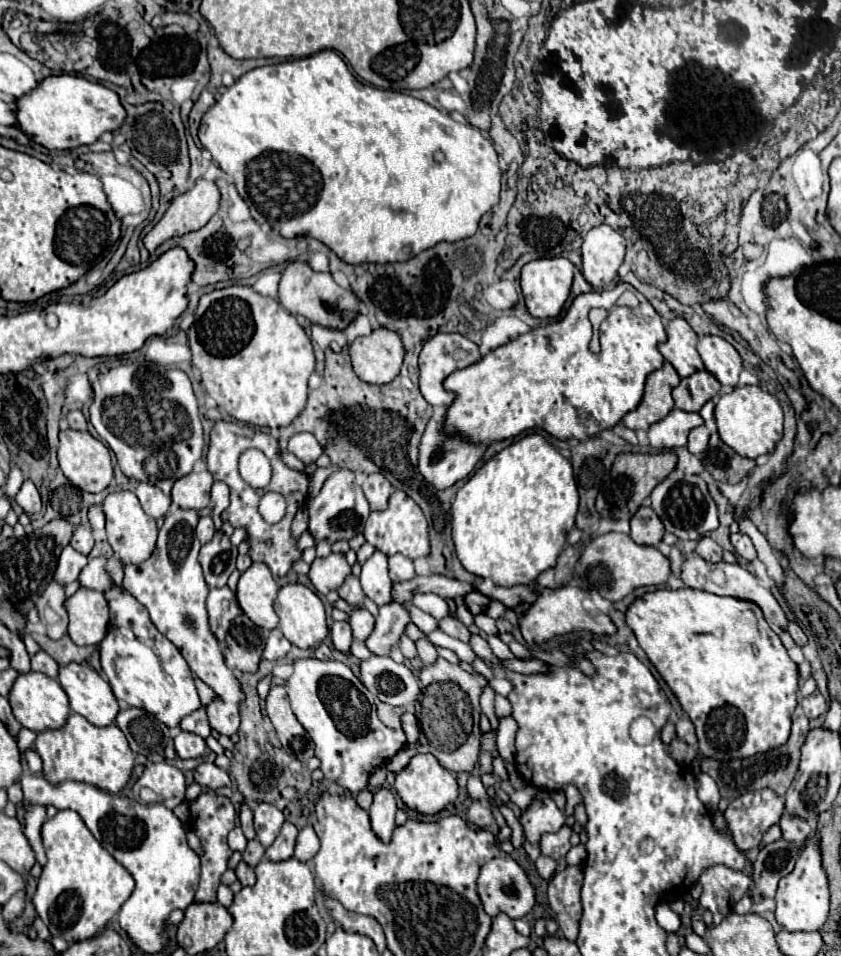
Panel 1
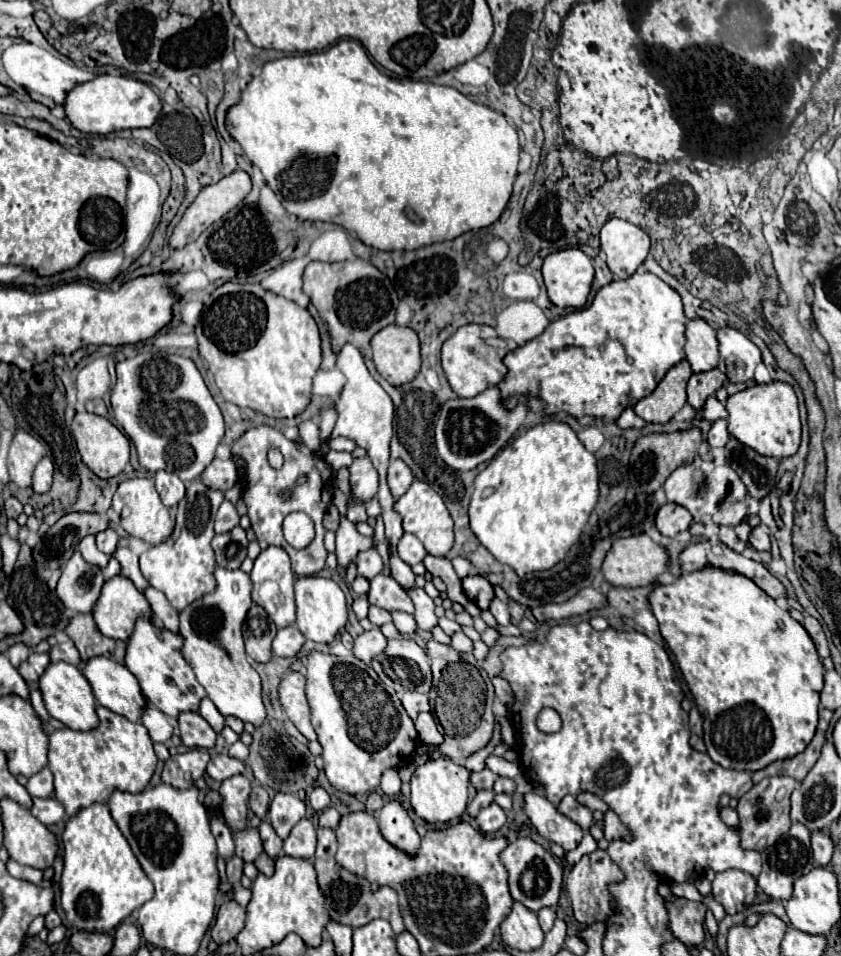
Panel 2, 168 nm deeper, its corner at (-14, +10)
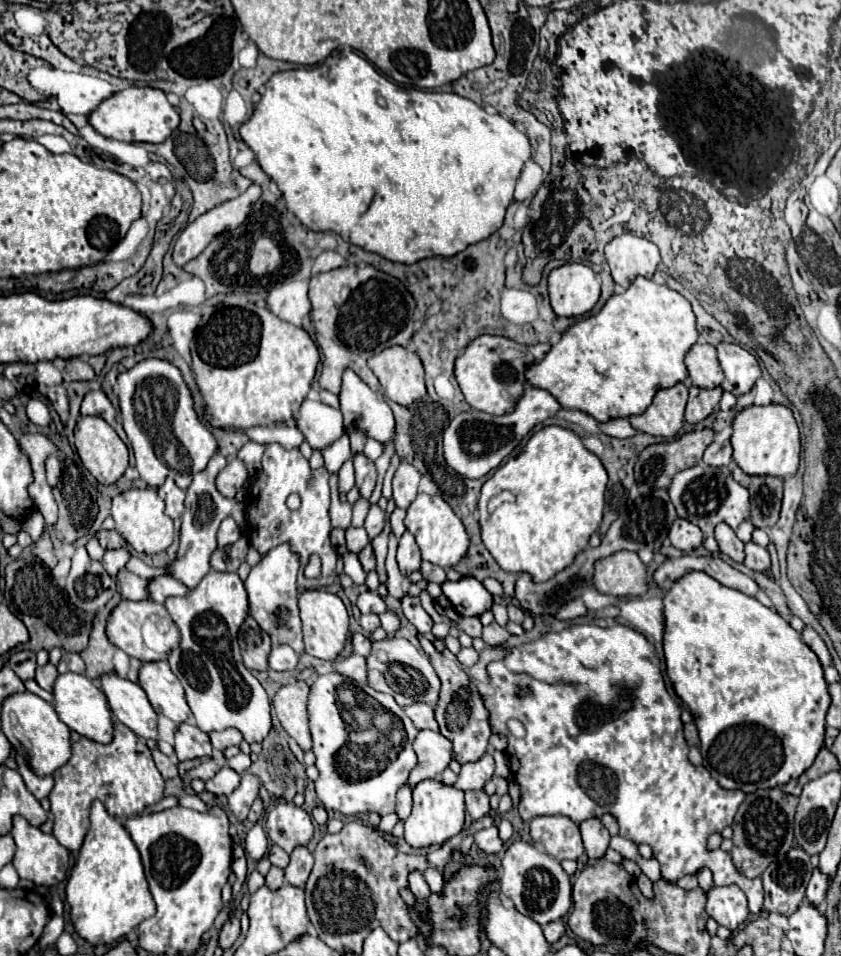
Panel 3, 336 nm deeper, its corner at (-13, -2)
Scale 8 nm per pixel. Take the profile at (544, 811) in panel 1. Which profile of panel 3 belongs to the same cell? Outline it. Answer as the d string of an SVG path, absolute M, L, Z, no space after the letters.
M587 818L579 822L579 830L583 836L585 852L591 858L601 858L609 846L609 832L597 818Z

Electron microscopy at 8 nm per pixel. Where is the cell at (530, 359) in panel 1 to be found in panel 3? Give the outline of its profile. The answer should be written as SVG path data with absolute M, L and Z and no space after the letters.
M637 276L623 294L613 294L597 314L569 326L543 360L525 366L525 380L533 388L547 390L561 404L561 410L579 410L593 416L597 422L629 418L643 414L657 390L687 380L685 354L697 338L691 304L665 284L655 284L649 278Z

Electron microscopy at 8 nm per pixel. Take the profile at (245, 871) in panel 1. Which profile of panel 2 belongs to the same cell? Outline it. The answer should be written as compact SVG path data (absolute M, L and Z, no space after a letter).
M262 852L254 864L256 864L256 868L258 868L262 874L266 874L266 876L272 876L272 874L274 874L274 860L272 860L266 852Z

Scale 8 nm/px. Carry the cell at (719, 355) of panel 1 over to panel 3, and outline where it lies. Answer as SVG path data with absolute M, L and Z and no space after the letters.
M721 342L717 346L717 354L719 354L719 364L723 368L723 374L725 374L721 388L735 396L749 392L753 384L757 382L757 378L761 376L757 358L749 354L743 346L729 344L729 342Z

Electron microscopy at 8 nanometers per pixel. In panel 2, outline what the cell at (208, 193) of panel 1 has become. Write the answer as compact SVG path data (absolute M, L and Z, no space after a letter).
M236 170L230 176L224 176L220 182L206 186L198 194L198 198L190 204L190 208L184 212L182 220L178 222L178 226L174 228L174 232L170 236L170 248L182 248L184 244L196 240L212 222L216 222L218 218L228 214L234 206L238 206L248 196L250 190L252 190L252 182L250 182L250 176L244 170Z

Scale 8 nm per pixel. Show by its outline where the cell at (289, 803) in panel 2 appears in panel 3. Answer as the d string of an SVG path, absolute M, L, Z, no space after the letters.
M281 802L267 814L265 830L273 844L291 854L295 846L305 846L311 840L313 820L293 802Z

